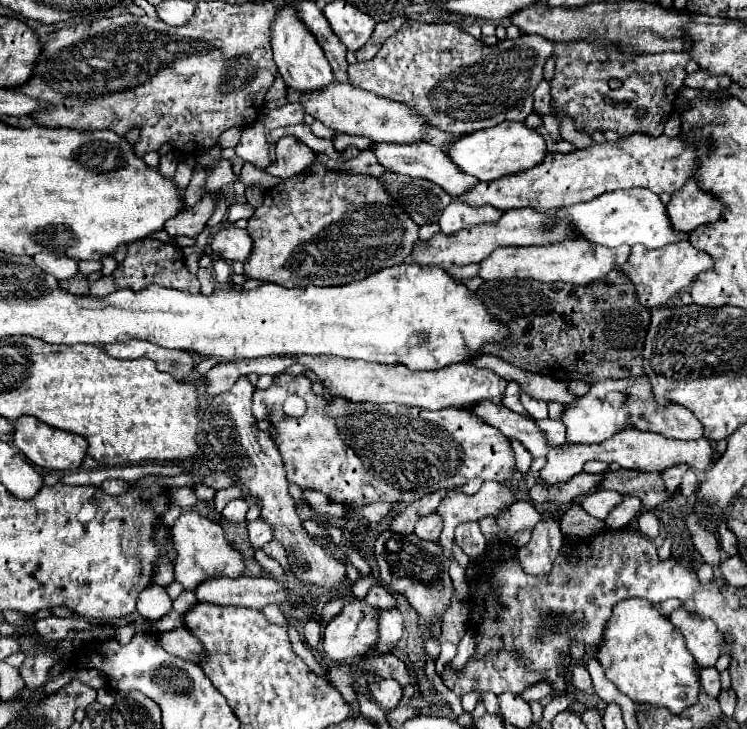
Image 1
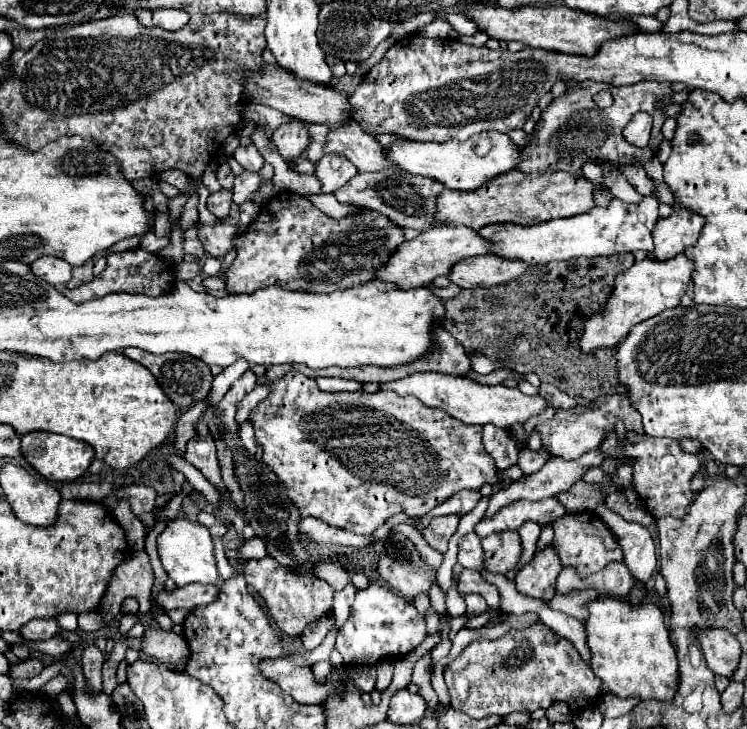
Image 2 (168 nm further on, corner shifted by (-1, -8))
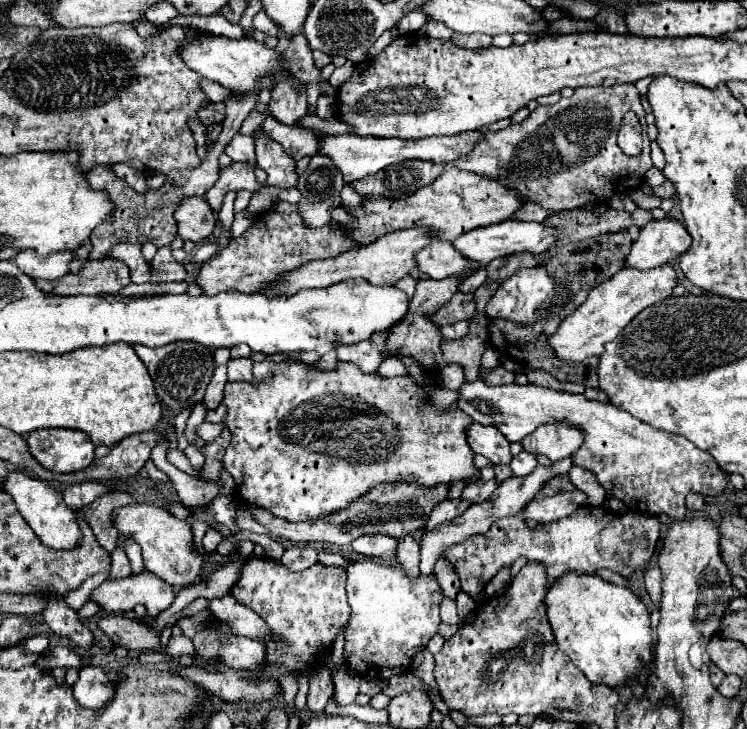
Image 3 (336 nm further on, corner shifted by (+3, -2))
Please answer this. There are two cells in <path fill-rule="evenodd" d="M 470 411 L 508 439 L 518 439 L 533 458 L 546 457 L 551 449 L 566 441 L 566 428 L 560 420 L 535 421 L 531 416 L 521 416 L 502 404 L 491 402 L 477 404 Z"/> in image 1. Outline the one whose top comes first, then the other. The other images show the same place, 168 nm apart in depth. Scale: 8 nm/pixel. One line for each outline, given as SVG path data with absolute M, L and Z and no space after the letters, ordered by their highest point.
M484 402L470 408L485 423L498 429L508 439L518 439L533 458L546 457L555 446L547 442L546 433L539 430L531 416L521 414L495 403Z
M543 419L542 421L535 421L535 424L539 427L539 430L542 430L543 433L546 433L547 442L553 446L559 446L564 444L566 441L566 428L563 425L563 422L560 420L554 419Z

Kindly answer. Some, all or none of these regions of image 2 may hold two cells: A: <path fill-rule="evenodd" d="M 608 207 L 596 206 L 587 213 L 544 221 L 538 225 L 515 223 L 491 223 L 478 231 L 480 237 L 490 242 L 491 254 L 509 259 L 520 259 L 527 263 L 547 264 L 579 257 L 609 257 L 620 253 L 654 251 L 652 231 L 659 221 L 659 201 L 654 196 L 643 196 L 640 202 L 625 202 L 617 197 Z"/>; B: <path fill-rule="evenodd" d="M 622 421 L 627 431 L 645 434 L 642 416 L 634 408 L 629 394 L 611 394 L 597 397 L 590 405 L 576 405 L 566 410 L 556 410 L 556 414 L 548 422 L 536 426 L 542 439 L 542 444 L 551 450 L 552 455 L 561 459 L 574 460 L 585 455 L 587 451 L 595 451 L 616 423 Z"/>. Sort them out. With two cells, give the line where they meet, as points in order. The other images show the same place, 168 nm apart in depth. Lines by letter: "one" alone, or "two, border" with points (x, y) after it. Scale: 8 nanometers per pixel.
A: one
B: one

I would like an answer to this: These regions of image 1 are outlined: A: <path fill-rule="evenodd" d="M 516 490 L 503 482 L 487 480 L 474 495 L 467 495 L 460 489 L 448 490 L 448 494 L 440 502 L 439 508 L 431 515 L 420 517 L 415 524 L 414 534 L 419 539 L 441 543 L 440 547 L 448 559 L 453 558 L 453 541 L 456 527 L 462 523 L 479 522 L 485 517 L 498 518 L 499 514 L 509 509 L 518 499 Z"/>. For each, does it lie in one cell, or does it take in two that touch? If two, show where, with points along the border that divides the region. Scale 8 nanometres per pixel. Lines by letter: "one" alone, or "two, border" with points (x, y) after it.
A: two, border (435, 512), (442, 521), (442, 529), (438, 539)

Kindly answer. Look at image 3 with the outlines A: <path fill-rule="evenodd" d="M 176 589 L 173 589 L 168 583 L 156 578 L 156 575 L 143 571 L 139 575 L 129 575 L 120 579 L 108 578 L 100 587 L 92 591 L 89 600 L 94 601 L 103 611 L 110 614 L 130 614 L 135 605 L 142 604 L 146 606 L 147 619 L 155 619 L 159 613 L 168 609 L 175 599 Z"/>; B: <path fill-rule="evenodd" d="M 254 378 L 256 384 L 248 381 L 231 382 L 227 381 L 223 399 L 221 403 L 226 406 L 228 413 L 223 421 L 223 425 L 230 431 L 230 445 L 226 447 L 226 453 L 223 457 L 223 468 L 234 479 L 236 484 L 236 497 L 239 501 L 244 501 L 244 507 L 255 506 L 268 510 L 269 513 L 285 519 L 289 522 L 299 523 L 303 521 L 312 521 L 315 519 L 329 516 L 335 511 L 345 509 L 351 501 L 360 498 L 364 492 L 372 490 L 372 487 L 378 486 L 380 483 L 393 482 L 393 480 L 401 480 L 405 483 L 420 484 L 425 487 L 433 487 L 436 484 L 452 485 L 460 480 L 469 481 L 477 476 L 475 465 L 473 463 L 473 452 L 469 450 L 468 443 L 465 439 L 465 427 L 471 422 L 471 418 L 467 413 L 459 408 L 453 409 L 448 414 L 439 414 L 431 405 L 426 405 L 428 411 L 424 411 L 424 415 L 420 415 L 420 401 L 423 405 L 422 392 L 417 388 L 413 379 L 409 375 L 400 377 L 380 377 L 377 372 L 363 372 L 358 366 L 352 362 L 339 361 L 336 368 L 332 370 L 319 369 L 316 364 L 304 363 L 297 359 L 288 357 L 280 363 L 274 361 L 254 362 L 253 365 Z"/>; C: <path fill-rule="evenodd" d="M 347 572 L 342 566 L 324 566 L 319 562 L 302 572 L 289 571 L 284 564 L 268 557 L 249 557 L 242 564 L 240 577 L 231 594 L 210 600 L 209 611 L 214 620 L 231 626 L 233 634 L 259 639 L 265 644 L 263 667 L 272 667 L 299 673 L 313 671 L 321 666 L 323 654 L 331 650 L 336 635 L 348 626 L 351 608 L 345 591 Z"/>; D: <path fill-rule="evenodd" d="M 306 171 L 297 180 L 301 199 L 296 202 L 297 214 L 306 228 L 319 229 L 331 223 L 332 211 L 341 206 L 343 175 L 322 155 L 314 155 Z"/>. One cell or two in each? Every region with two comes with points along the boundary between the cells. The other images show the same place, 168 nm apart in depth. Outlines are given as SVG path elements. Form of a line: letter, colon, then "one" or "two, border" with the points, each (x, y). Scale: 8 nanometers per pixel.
A: one
B: one
C: two, border (231, 593), (241, 604), (249, 606), (263, 620), (271, 633), (270, 640), (265, 644)
D: one

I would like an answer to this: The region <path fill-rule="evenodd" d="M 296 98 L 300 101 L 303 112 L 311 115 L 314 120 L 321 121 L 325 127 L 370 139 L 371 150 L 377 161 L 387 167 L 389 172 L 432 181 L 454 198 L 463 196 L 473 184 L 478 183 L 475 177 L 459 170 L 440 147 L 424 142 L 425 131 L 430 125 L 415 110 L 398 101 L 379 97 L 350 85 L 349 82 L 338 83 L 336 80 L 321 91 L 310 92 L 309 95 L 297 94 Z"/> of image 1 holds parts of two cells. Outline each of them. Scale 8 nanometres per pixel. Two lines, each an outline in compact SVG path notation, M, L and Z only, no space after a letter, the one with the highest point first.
M335 80L321 91L310 92L309 95L297 94L296 98L300 101L303 112L311 115L314 120L321 121L325 127L347 135L362 135L372 142L421 144L424 142L426 129L430 127L415 110L398 101L364 91L349 82L338 83Z
M373 141L371 142L371 150L375 153L377 161L383 167L387 167L389 172L432 181L432 183L439 185L440 188L445 189L454 198L463 196L473 184L478 183L475 177L471 177L471 175L467 175L462 170L459 170L454 161L451 161L451 158L440 147L426 142L407 145Z

